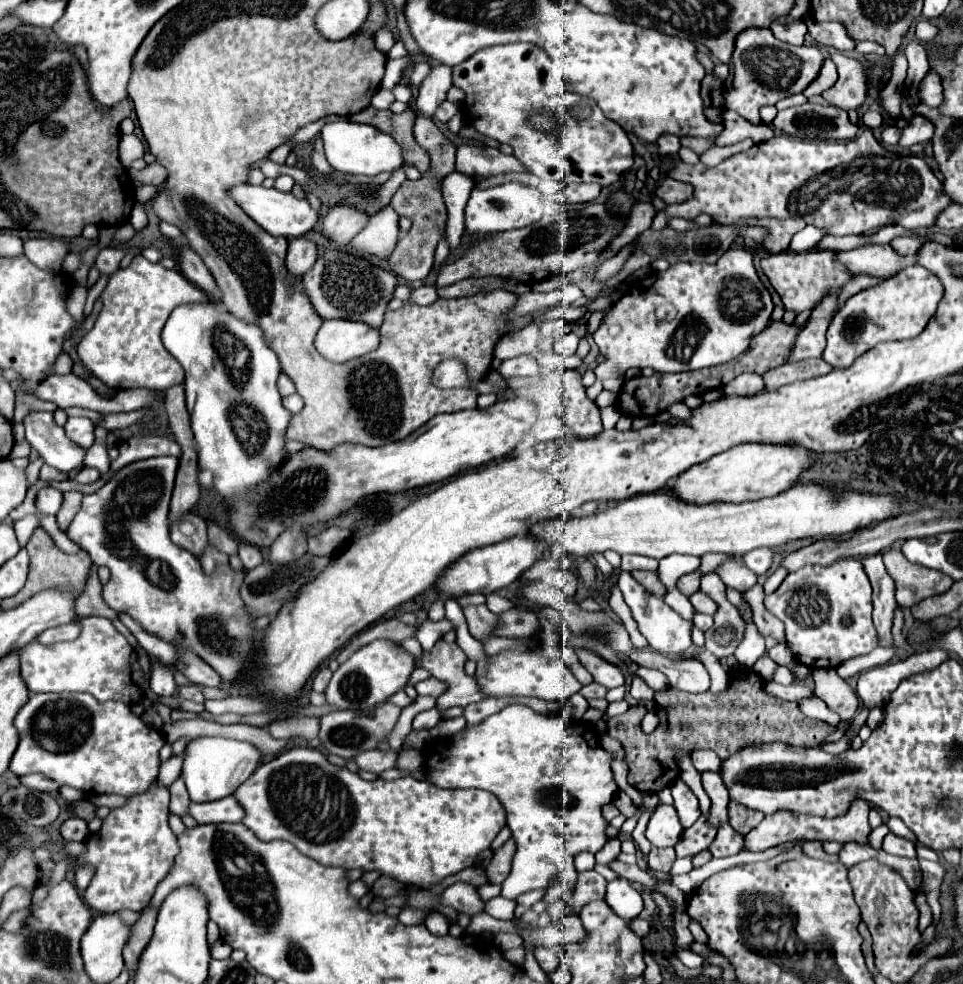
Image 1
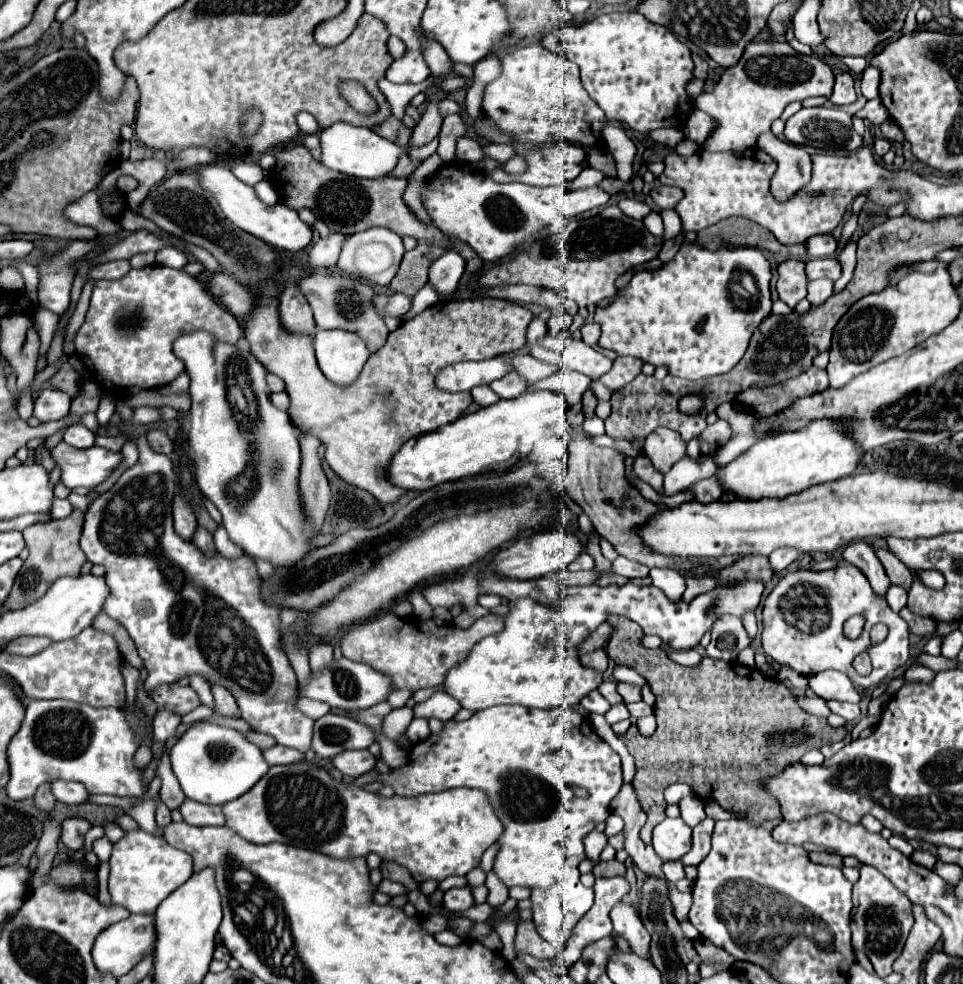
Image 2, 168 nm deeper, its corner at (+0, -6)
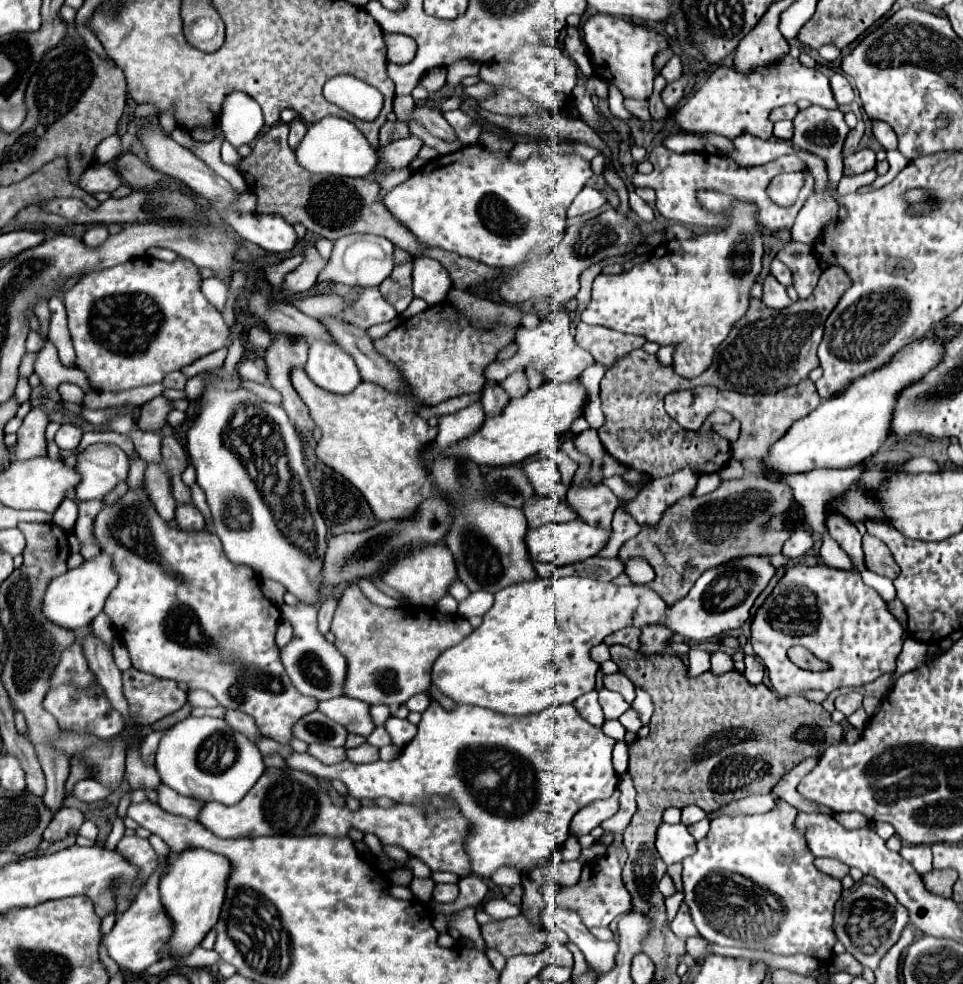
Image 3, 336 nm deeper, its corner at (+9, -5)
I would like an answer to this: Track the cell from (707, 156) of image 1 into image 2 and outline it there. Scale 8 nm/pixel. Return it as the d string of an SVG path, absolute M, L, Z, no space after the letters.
M755 38L745 48L741 60L735 66L723 70L715 88L711 92L703 92L695 100L697 108L717 122L709 138L703 142L703 148L709 152L743 152L753 148L757 136L771 130L773 120L783 114L787 104L811 96L829 98L833 92L833 80L835 76L829 64L819 56L803 56L795 52L785 40Z

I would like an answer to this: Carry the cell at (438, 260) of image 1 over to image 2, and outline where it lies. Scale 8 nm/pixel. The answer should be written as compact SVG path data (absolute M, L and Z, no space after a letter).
M427 283L412 299L412 307L410 313L406 314L405 320L411 319L428 307L431 307L439 301L439 296L434 288Z

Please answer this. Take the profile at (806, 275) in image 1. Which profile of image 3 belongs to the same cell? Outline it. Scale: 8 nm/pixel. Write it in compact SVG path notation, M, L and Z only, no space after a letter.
M768 275L764 283L764 303L772 309L784 309L790 305L790 297L786 293L786 287L776 281L776 277Z

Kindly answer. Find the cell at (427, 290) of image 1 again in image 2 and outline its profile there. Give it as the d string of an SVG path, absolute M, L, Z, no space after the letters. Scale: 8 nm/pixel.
M393 294L389 296L389 302L387 306L379 312L381 316L405 316L411 308L411 300L407 296L401 296L401 294Z

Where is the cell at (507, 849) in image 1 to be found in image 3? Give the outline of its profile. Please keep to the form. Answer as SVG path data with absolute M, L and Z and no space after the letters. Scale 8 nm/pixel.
M468 907L468 909L460 911L460 913L454 915L454 919L450 921L450 927L458 929L462 937L468 937L468 939L474 941L474 947L476 947L476 949L484 951L484 949L486 949L486 943L484 943L484 939L480 937L480 925L476 923L474 913L476 913L476 907Z

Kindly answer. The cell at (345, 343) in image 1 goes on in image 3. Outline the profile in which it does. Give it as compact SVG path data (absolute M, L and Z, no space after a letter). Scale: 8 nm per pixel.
M322 339L310 343L304 371L318 387L330 393L350 393L362 381L352 355L338 343L324 343Z

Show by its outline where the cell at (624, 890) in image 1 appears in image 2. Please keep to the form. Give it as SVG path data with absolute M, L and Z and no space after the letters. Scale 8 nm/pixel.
M625 902L617 904L617 908L613 908L611 912L611 920L613 920L613 928L617 934L621 934L631 950L645 958L645 960L651 960L651 952L649 952L649 944L651 944L651 936L649 932L645 932L639 916L637 916L637 910Z

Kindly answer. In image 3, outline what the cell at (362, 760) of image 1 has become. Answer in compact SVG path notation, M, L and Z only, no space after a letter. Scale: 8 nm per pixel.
M310 745L308 753L312 757L316 757L318 761L326 763L326 765L336 765L340 761L346 759L346 749L344 747L326 747L326 745Z

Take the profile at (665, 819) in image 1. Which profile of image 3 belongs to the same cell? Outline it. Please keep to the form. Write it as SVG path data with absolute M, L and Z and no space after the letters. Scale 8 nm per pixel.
M660 823L656 831L656 849L666 865L680 863L696 851L696 841L682 823Z

